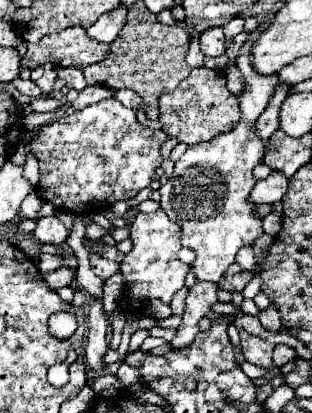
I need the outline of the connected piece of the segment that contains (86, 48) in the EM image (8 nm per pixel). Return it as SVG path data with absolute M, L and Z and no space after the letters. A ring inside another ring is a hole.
M68 27L64 31L42 37L38 43L28 45L28 53L22 59L22 67L34 69L42 63L56 67L78 67L100 63L110 55L110 45L104 45L86 35L82 27Z

